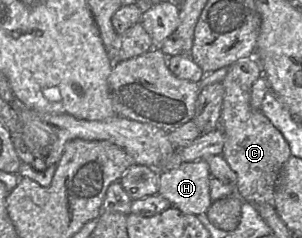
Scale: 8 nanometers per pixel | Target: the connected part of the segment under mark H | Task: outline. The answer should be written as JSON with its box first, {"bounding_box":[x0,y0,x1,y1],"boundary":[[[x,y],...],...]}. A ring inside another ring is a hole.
{"bounding_box":[158,160,212,216],"boundary":[[[206,160],[183,163],[160,172],[158,194],[181,212],[198,216],[206,213],[212,203],[210,178]]]}

